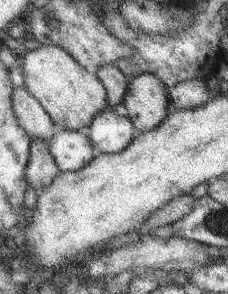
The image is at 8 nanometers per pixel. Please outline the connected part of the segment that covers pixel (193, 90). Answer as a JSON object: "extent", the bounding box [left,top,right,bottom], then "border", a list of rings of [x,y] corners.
{"extent":[168,79,210,109],"border":[[[187,79],[179,81],[168,89],[170,108],[192,109],[205,104],[210,98],[205,81],[201,79]]]}

